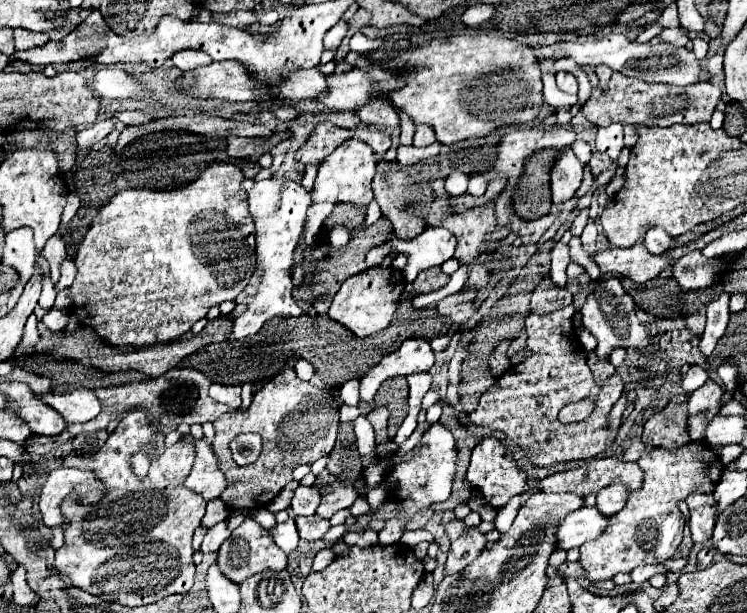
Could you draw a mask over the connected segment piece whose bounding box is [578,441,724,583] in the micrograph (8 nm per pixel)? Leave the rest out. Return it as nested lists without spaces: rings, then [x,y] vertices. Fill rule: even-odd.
[[[700,441],[678,449],[652,447],[642,453],[636,463],[644,471],[642,487],[630,491],[624,509],[608,519],[608,527],[600,533],[600,537],[580,545],[578,563],[590,583],[612,579],[616,573],[632,571],[638,565],[652,565],[670,559],[682,541],[684,529],[684,515],[678,509],[678,503],[694,491],[714,493],[714,485],[724,469],[720,457]]]

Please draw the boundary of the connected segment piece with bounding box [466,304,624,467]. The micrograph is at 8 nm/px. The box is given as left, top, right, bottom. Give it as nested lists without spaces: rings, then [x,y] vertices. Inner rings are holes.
[[[570,304],[546,315],[530,314],[525,319],[528,349],[532,355],[518,365],[512,365],[486,393],[482,393],[478,407],[468,413],[468,421],[480,427],[490,427],[506,435],[510,443],[520,445],[526,457],[536,467],[554,467],[558,463],[592,459],[606,451],[614,437],[606,431],[606,415],[624,391],[620,373],[610,375],[598,383],[586,365],[586,353],[579,349],[567,332],[575,332],[572,315],[576,308]],[[592,399],[594,411],[584,421],[562,425],[558,411],[572,401]]]

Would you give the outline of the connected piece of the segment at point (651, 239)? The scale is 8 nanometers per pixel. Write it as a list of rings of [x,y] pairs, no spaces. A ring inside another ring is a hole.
[[[654,227],[644,235],[644,245],[650,253],[658,255],[672,249],[672,237],[662,227]]]

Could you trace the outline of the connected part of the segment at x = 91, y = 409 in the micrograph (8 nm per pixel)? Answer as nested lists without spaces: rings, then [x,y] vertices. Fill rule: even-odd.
[[[78,389],[74,393],[64,395],[42,395],[44,403],[54,407],[68,425],[86,423],[100,413],[100,401],[90,389]]]

